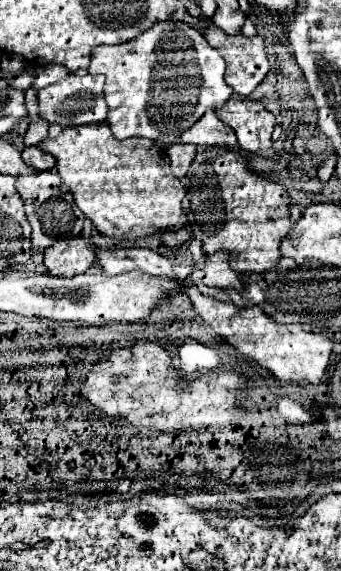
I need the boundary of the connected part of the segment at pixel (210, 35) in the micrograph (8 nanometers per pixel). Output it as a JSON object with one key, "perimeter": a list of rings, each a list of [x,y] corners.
{"perimeter":[[[203,18],[207,22],[207,32],[205,32],[205,40],[215,48],[219,50],[219,54],[223,56],[223,60],[227,62],[227,70],[225,70],[225,82],[243,98],[247,98],[261,82],[263,78],[267,76],[269,72],[269,62],[267,62],[267,54],[265,54],[265,44],[263,44],[263,38],[261,36],[255,36],[255,38],[247,38],[243,34],[239,36],[227,36],[223,34],[219,28],[215,28],[215,24],[207,18]]]}

